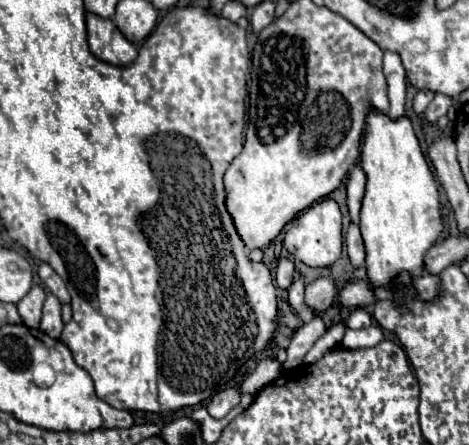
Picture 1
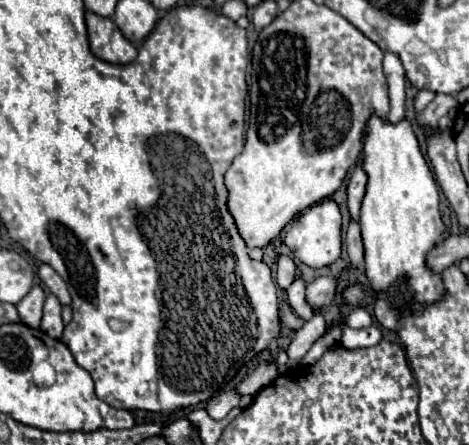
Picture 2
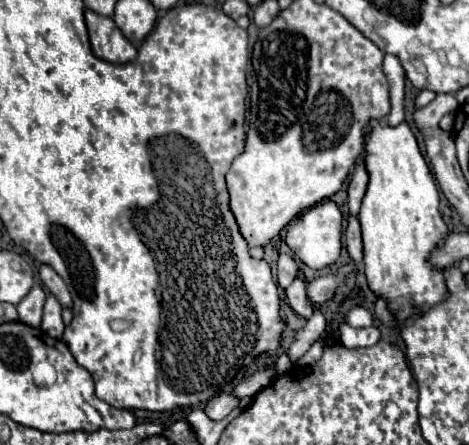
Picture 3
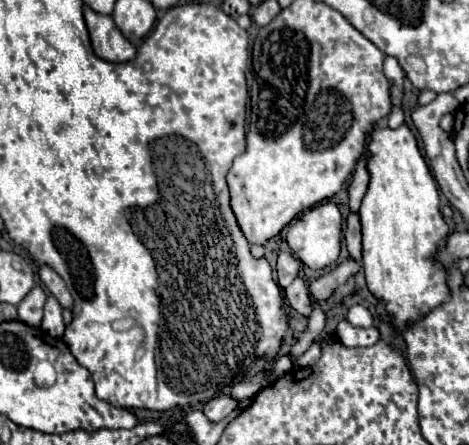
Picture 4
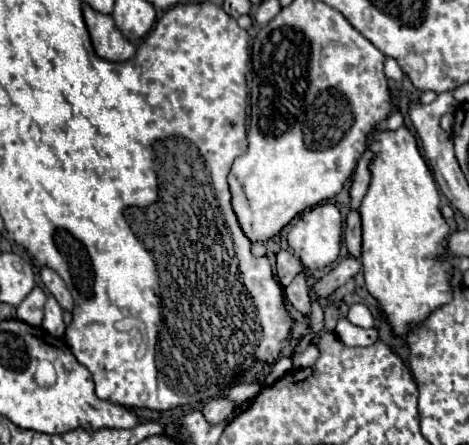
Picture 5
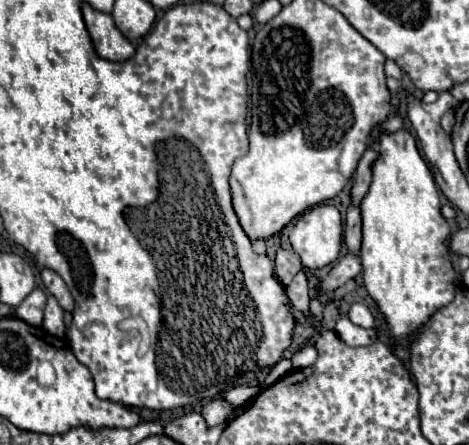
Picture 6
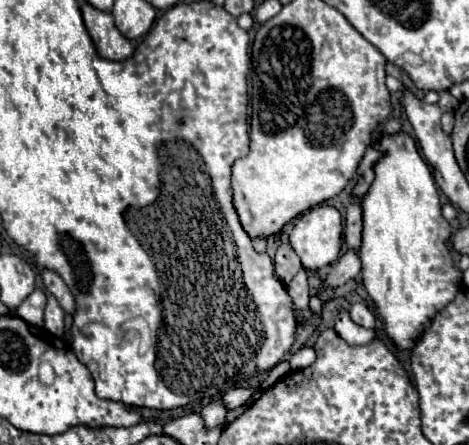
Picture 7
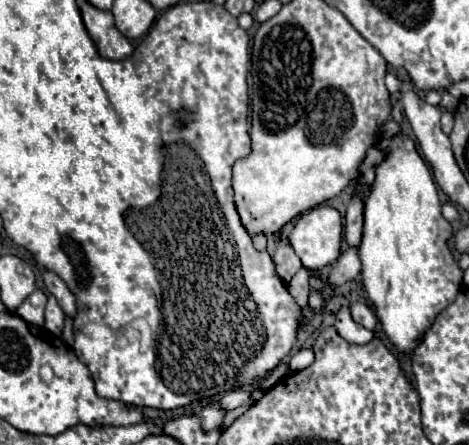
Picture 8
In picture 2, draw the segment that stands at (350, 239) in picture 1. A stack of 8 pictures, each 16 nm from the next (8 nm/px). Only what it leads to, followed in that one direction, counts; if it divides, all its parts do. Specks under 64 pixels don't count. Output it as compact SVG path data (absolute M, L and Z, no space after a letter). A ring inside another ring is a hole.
M350 222L346 232L346 250L350 256L350 262L356 266L364 264L364 244L360 238L360 226L356 222Z

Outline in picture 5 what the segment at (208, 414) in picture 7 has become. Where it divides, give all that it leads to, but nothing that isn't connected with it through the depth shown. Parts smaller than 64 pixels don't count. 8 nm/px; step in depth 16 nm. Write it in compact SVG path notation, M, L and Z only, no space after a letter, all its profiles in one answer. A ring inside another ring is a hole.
M228 396L214 398L214 400L210 400L210 402L202 408L202 412L204 412L204 416L208 418L210 424L222 422L222 420L224 420L230 412L234 412L234 410L236 410L236 404L234 404Z

